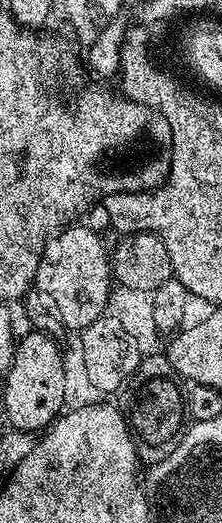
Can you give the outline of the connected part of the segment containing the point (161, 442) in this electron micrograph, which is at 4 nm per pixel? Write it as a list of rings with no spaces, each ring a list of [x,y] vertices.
[[[160,352],[155,355],[140,357],[137,372],[125,387],[127,406],[122,407],[123,417],[126,418],[127,425],[131,427],[131,439],[135,442],[135,451],[139,454],[140,463],[146,464],[148,467],[153,467],[161,460],[165,460],[165,456],[169,456],[169,452],[173,452],[173,448],[177,448],[177,444],[183,439],[188,412],[185,390],[179,385],[181,385],[179,373],[175,371],[173,364],[169,364],[166,353]]]

